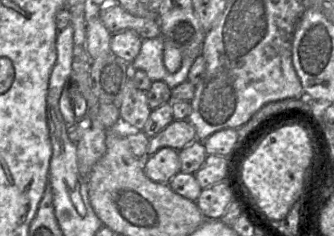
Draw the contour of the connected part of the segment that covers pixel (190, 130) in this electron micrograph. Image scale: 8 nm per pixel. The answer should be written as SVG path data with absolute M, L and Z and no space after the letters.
M174 119L163 130L149 139L147 155L153 155L162 147L171 147L179 151L196 139L196 130L187 119Z

